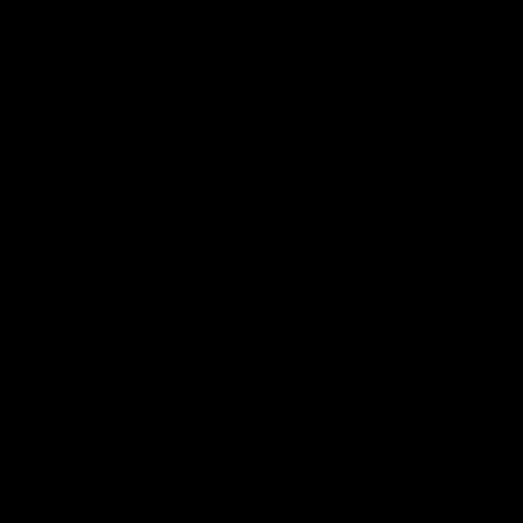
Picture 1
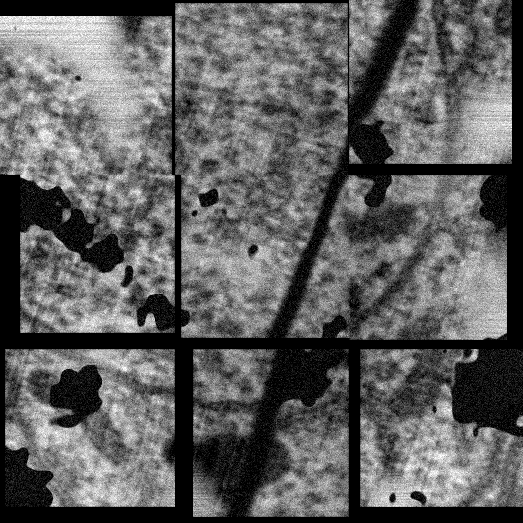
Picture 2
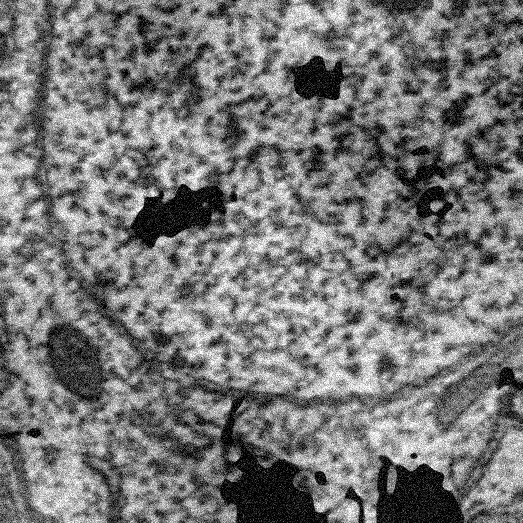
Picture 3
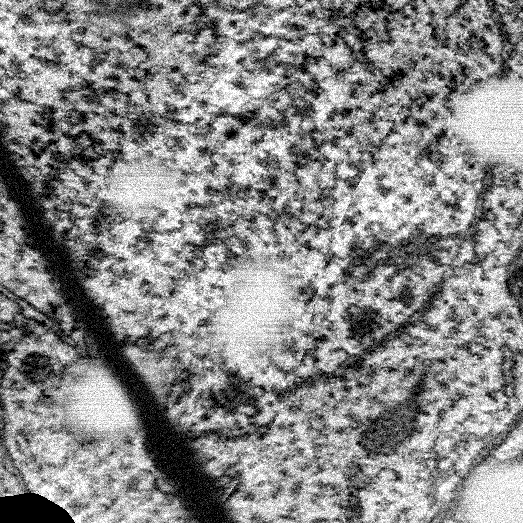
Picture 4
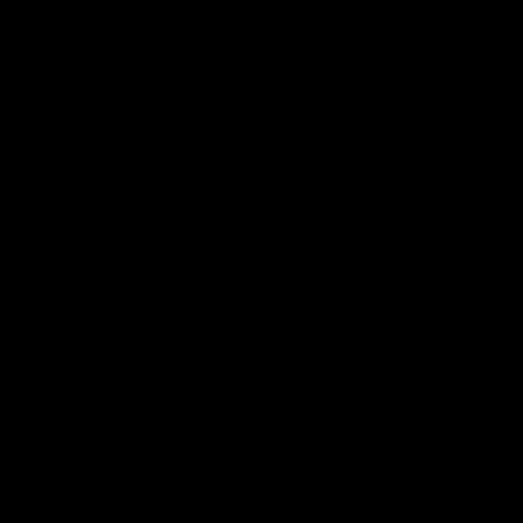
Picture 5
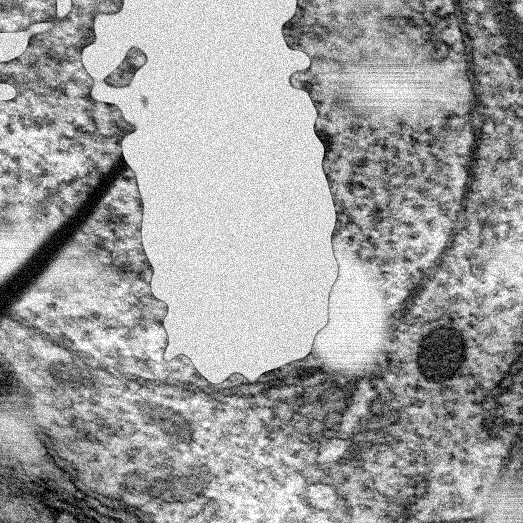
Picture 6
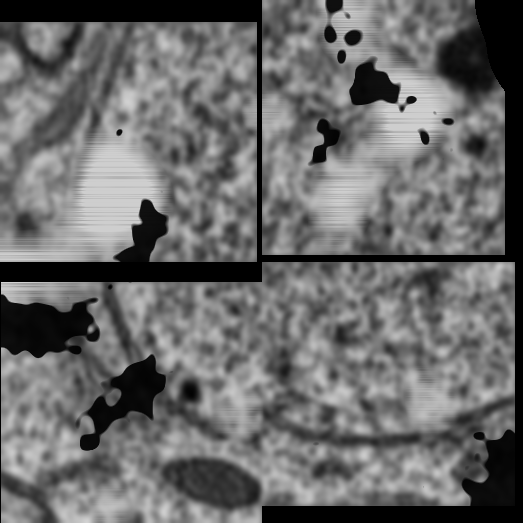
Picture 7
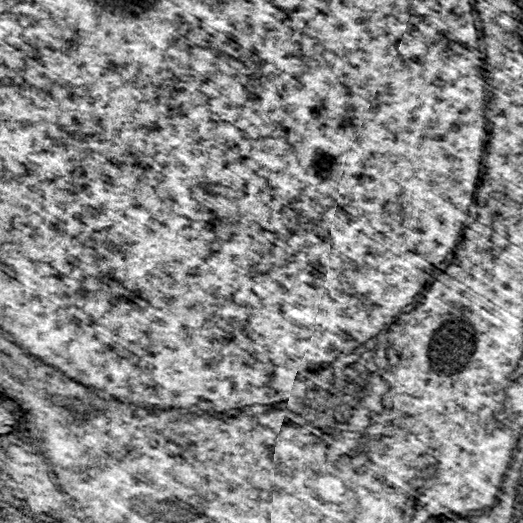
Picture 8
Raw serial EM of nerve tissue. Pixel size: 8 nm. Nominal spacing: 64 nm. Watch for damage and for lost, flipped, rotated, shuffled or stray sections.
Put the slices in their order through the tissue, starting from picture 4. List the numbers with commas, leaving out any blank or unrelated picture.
4, 2, 7, 3, 8, 6

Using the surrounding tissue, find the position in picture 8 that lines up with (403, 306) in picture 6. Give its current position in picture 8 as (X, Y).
(414, 300)

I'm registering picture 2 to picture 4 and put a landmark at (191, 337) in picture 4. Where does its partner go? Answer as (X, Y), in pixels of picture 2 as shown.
(244, 312)

